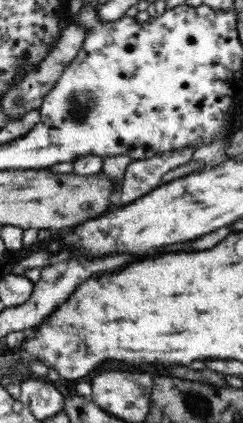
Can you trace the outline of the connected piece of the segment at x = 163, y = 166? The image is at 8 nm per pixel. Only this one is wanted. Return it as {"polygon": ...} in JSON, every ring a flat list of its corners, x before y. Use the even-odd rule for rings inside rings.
{"polygon":[[188,147,167,155,130,162,126,166,123,182,120,184,117,204,128,204,128,202,144,196,152,188,158,187,158,184,162,185,160,178,164,176,164,173,192,160,194,151,192,147]]}

